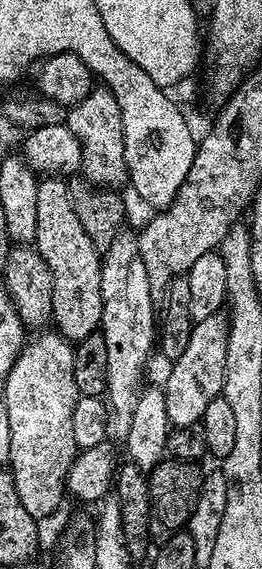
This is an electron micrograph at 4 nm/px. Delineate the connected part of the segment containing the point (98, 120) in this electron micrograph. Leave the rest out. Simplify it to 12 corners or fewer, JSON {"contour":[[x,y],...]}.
{"contour":[[105,86],[69,105],[81,175],[98,188],[127,183],[122,115]]}

